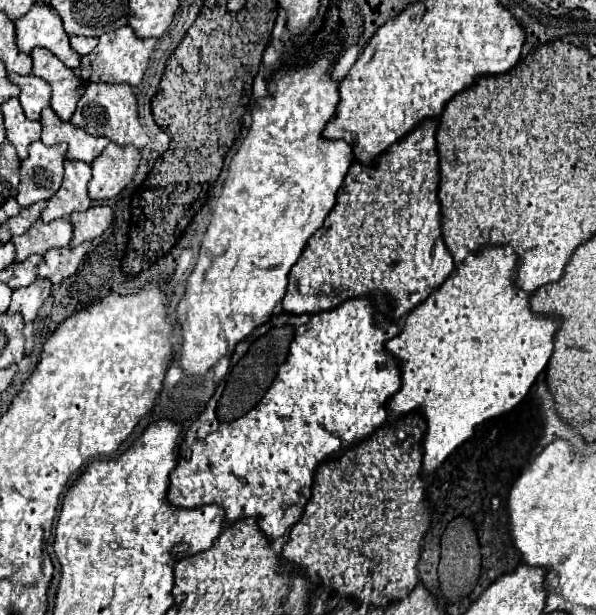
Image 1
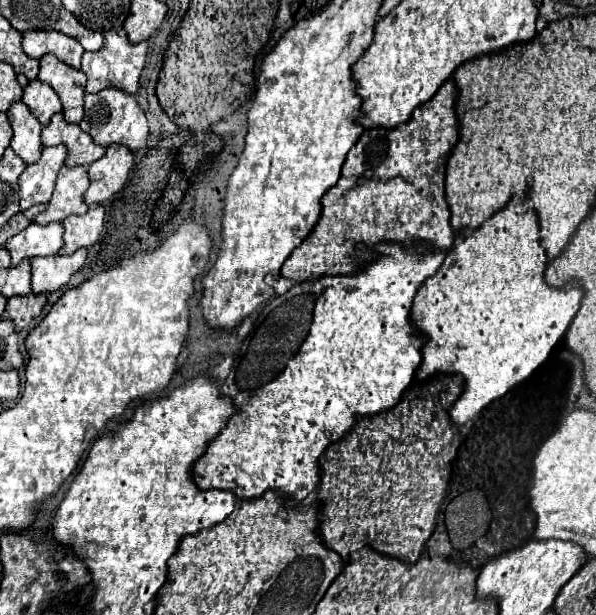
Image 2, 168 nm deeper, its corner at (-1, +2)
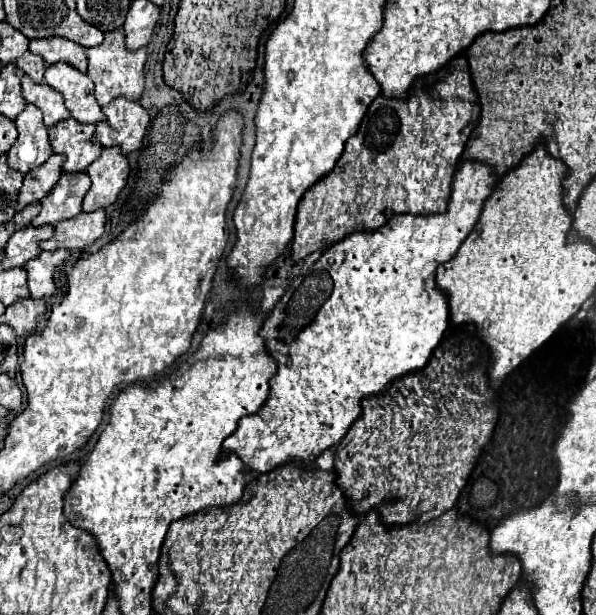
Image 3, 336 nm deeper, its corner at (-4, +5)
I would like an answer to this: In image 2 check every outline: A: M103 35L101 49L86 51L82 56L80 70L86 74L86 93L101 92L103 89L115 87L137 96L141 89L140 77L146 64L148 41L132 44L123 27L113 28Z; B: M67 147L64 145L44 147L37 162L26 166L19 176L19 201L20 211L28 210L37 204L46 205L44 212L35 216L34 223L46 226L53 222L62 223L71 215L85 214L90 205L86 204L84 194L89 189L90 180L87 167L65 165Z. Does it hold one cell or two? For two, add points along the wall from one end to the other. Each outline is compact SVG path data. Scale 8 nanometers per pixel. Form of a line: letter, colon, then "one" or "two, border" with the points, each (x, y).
A: one
B: two, border (64, 164), (56, 175), (51, 197), (45, 204)

